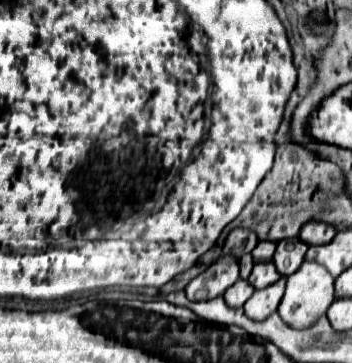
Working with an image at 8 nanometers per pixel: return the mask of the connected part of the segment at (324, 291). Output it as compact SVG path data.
M303 262L303 266L287 276L287 288L285 288L285 296L279 304L279 316L283 322L287 322L291 328L295 330L307 330L309 326L313 326L321 316L327 314L327 308L333 304L333 278L331 274L315 264L315 262Z

